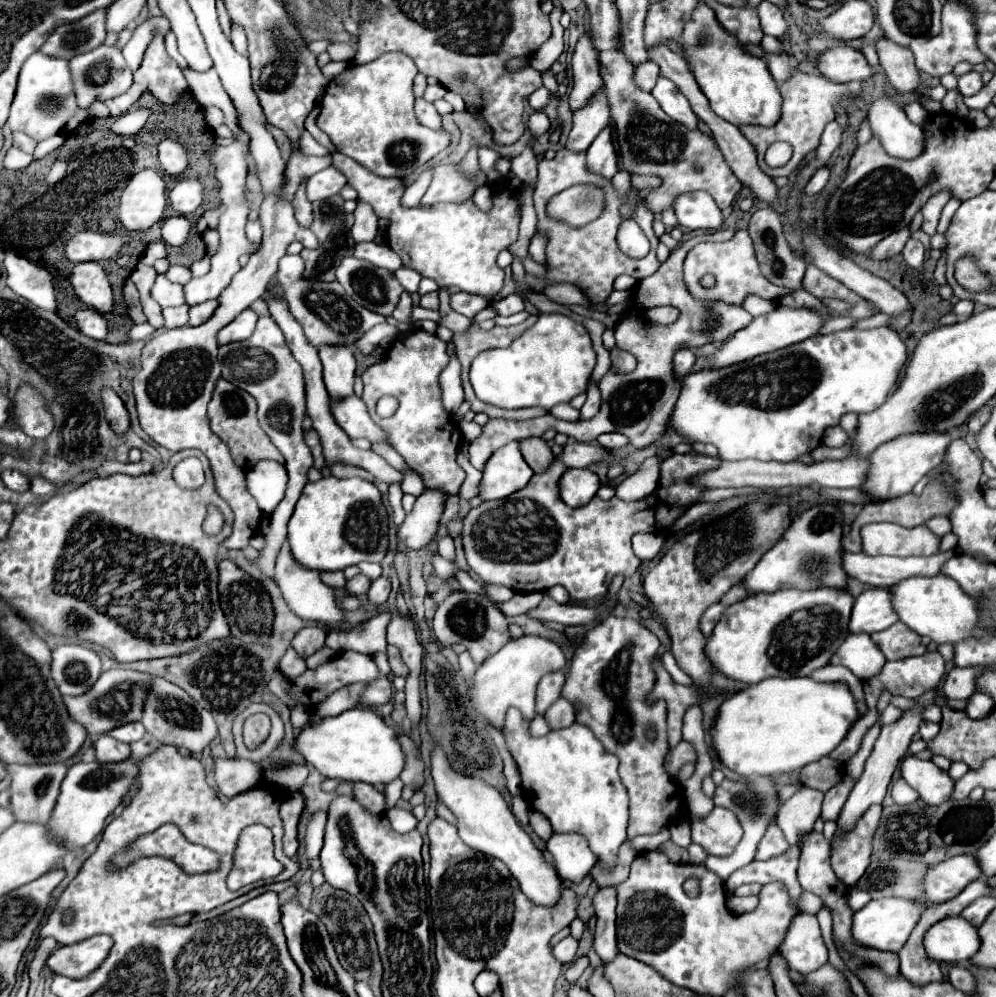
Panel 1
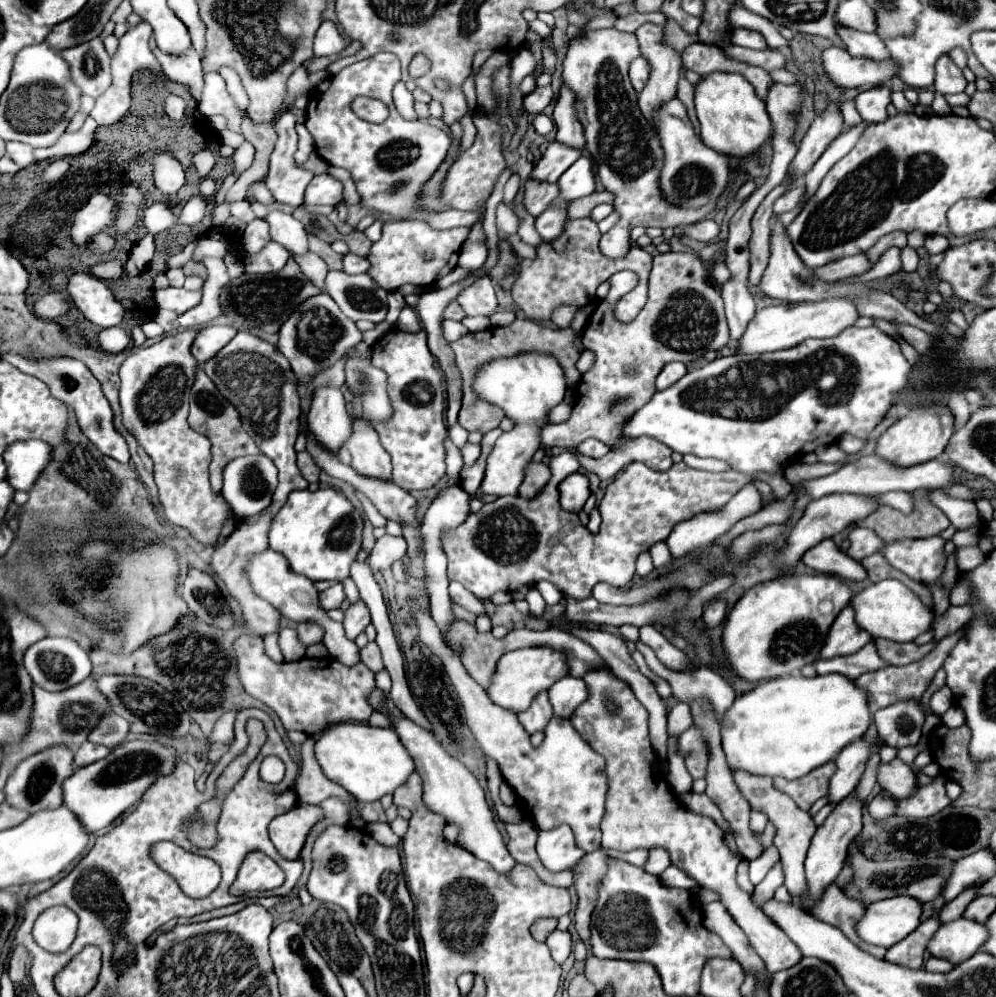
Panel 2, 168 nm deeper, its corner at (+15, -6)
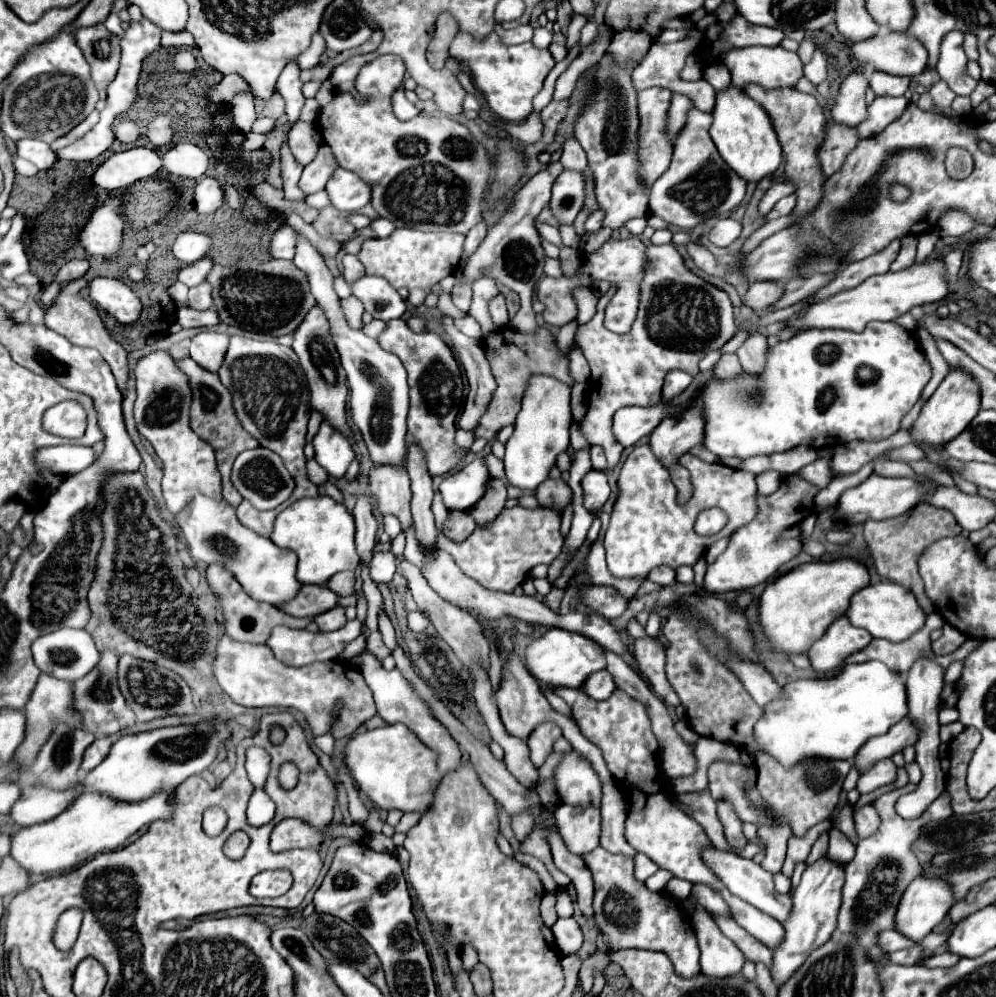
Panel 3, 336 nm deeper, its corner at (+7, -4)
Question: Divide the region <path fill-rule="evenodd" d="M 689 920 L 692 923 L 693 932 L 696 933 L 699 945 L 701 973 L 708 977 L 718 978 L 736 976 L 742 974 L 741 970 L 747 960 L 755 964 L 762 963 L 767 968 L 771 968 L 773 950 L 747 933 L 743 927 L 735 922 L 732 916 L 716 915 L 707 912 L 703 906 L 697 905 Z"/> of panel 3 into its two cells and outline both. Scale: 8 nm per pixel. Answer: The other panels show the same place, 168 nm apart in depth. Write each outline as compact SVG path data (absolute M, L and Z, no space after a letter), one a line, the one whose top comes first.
M697 905L689 920L699 945L700 972L708 977L718 978L742 974L741 970L747 962L746 957L737 945L720 931L710 912Z
M710 914L711 918L715 920L715 924L719 926L720 931L737 945L737 948L746 957L746 960L752 961L755 964L762 963L767 968L771 968L773 964L773 950L755 939L750 933L747 933L743 927L740 927L735 922L732 916Z

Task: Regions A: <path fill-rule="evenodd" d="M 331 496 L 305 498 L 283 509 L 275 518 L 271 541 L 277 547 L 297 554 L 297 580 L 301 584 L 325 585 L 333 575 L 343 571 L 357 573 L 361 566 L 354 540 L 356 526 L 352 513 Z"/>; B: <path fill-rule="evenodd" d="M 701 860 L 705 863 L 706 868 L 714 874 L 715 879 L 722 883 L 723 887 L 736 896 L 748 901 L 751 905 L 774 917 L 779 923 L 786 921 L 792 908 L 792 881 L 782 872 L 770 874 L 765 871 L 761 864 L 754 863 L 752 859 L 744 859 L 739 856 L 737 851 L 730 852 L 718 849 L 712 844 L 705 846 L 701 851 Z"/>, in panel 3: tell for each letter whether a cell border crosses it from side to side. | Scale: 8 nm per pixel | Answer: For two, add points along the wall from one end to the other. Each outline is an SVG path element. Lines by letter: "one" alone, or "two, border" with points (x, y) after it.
A: one
B: two, border (773, 874), (772, 881), (774, 887), (780, 893), (790, 893)

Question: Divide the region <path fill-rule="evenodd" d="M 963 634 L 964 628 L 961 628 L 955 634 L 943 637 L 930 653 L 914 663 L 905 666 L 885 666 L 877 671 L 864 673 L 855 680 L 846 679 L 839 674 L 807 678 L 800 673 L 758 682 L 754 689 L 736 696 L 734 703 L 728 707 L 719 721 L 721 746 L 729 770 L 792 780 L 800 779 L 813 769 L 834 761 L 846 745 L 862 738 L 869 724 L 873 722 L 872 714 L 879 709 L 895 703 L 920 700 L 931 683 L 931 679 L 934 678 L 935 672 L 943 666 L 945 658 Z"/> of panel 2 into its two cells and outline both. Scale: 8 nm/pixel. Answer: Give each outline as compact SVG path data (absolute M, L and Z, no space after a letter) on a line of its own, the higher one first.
M964 628L959 629L955 634L947 635L935 644L935 648L923 656L921 660L909 663L905 666L885 666L877 671L864 673L854 680L857 687L860 687L868 695L868 705L872 714L879 709L889 707L900 702L913 702L921 699L928 685L931 683L935 672L943 666L945 658L953 649L960 637L964 634Z
M800 673L758 682L754 689L736 696L719 722L721 746L729 770L792 780L800 779L813 769L834 761L846 745L862 738L873 720L868 695L856 686L854 680L839 674L807 678Z

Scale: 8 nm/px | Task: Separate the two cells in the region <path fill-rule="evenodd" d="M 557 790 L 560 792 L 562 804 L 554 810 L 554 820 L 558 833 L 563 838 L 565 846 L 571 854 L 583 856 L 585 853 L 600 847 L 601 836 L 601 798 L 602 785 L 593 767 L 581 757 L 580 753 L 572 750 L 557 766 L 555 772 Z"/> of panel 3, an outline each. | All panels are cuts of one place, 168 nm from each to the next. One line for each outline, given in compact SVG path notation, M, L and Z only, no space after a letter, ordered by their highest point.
M572 750L557 766L555 772L557 790L560 792L562 804L576 806L601 806L602 785L593 767Z
M561 804L553 811L558 833L563 838L565 846L571 854L583 856L585 853L596 850L600 847L601 836L601 810L598 806L585 806L578 809L576 806Z

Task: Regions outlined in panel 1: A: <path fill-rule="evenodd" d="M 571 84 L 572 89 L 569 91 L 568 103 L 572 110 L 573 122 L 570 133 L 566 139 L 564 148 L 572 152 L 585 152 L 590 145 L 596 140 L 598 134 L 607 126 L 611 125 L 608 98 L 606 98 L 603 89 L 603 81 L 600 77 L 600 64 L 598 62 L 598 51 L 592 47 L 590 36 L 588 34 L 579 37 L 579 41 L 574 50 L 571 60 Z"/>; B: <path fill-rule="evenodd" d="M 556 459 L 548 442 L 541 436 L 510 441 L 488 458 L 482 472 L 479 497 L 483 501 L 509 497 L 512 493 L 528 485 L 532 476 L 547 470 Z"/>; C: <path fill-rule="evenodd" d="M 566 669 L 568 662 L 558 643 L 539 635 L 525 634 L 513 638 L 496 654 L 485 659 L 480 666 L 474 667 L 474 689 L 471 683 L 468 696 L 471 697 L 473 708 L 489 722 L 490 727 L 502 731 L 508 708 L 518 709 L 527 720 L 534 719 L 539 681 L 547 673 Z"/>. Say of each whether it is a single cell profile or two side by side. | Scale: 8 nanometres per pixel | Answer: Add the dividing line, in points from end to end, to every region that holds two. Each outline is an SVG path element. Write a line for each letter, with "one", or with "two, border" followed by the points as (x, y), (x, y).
A: two, border (602, 88), (591, 97), (587, 104), (573, 113)
B: two, border (520, 440), (519, 448), (523, 460), (535, 473)
C: one

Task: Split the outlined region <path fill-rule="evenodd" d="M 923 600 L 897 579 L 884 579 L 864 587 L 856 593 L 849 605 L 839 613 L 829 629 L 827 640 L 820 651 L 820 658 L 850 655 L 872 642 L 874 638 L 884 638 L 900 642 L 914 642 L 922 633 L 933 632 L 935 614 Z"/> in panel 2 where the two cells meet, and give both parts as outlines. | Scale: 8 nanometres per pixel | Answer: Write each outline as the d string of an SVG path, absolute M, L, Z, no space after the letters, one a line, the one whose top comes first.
M884 579L878 583L864 587L856 593L851 601L855 609L855 620L858 626L873 638L884 638L900 642L914 642L922 633L933 632L935 614L933 609L925 605L923 600L897 579Z
M846 605L829 629L827 640L820 651L820 658L831 659L850 655L859 651L866 643L872 642L872 639L874 638L868 631L858 626L852 605Z

